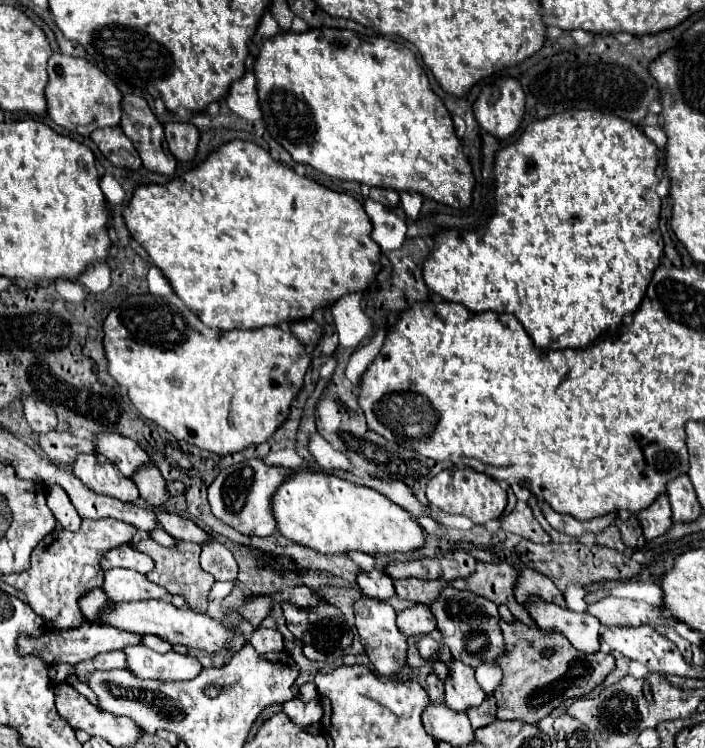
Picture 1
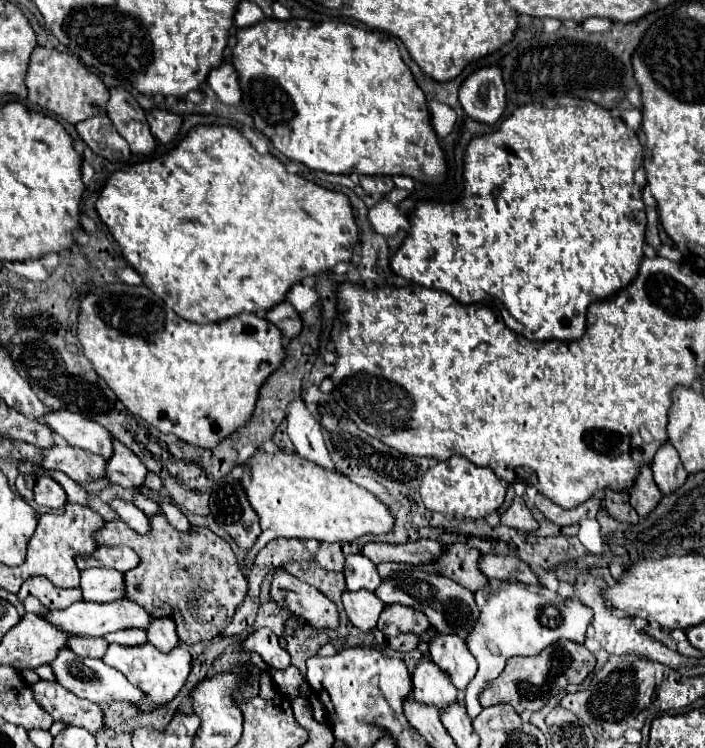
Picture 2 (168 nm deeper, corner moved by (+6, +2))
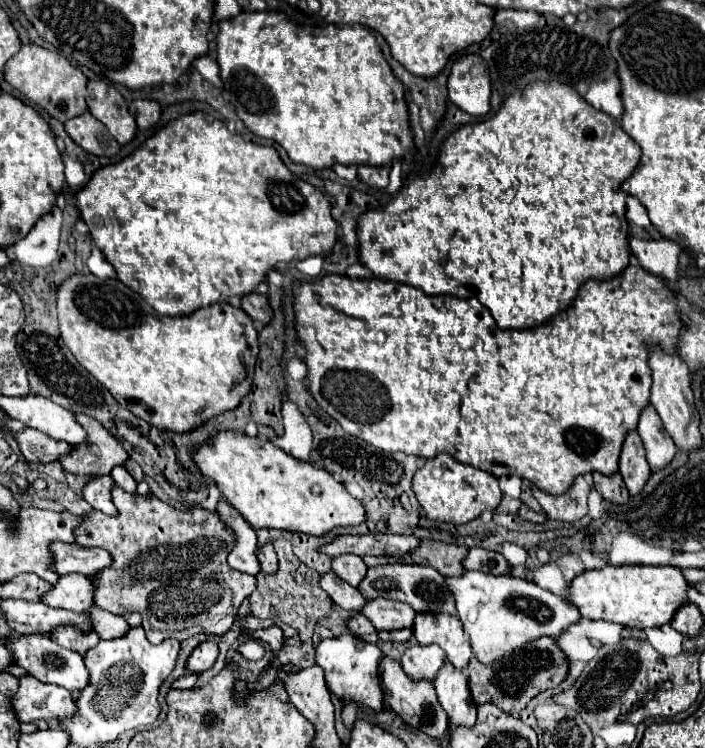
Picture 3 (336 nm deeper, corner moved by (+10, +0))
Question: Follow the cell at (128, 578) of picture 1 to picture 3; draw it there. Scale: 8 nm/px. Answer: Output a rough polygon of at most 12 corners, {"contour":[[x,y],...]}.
{"contour":[[61,576],[43,604],[85,612],[93,604],[87,576]]}

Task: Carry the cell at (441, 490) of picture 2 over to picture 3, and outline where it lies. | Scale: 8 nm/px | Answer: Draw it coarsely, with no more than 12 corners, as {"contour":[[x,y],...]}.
{"contour":[[449,454],[415,472],[427,518],[465,524],[503,496],[493,474]]}

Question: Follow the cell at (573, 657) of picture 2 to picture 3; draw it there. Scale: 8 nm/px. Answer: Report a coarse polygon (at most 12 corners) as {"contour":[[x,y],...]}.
{"contour":[[553,638],[467,666],[475,704],[517,714],[565,680]]}

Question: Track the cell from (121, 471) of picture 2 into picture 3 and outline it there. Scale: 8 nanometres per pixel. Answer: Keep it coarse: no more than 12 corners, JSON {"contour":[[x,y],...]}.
{"contour":[[75,414],[87,440],[59,462],[73,474],[109,474],[129,454],[93,418]]}

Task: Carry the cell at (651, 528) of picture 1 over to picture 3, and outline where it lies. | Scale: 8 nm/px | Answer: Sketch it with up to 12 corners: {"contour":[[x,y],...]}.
{"contour":[[635,430],[623,440],[619,472],[631,496],[651,474]]}

